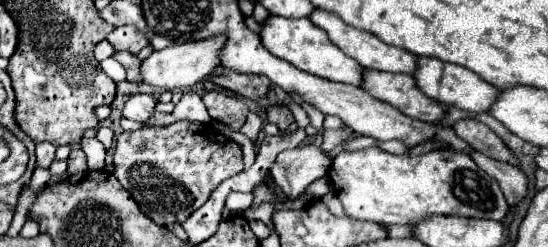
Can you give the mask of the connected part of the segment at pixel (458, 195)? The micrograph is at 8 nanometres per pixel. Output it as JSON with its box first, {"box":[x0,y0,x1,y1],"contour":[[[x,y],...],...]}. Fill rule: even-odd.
{"box":[329,146,509,226],"contour":[[[377,146],[357,152],[341,152],[331,162],[329,178],[347,216],[385,226],[415,226],[429,216],[503,220],[509,210],[499,184],[485,174],[471,156],[451,150],[433,150],[423,156],[395,156]]]}

